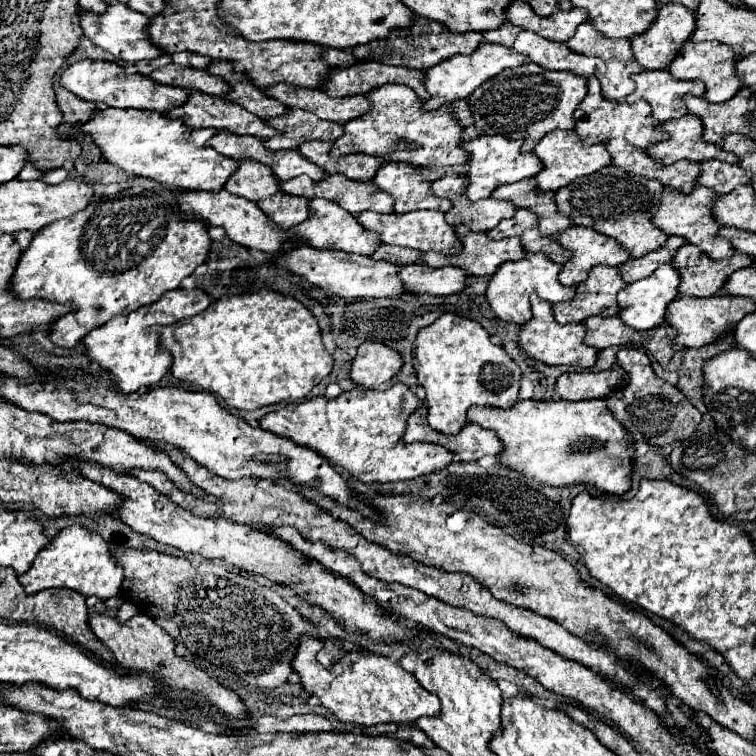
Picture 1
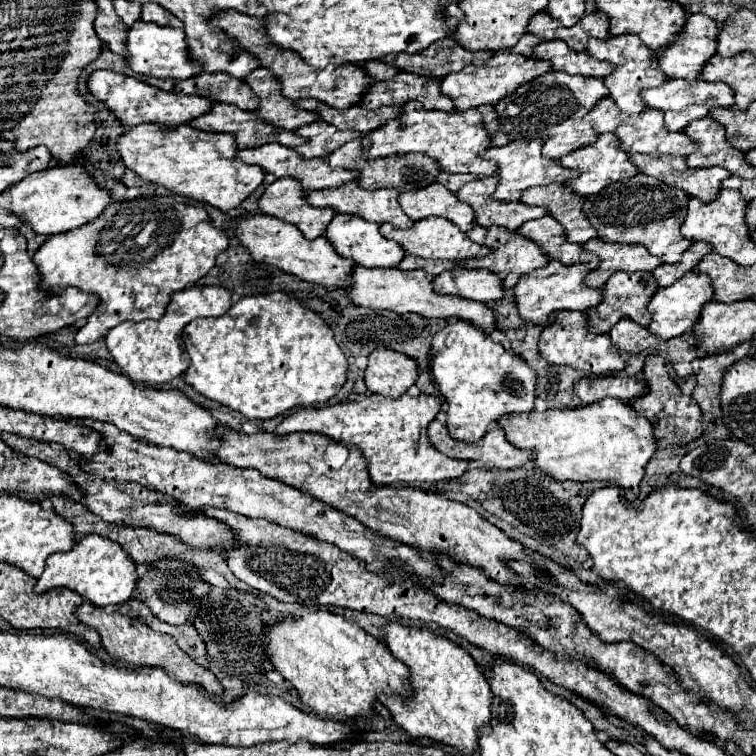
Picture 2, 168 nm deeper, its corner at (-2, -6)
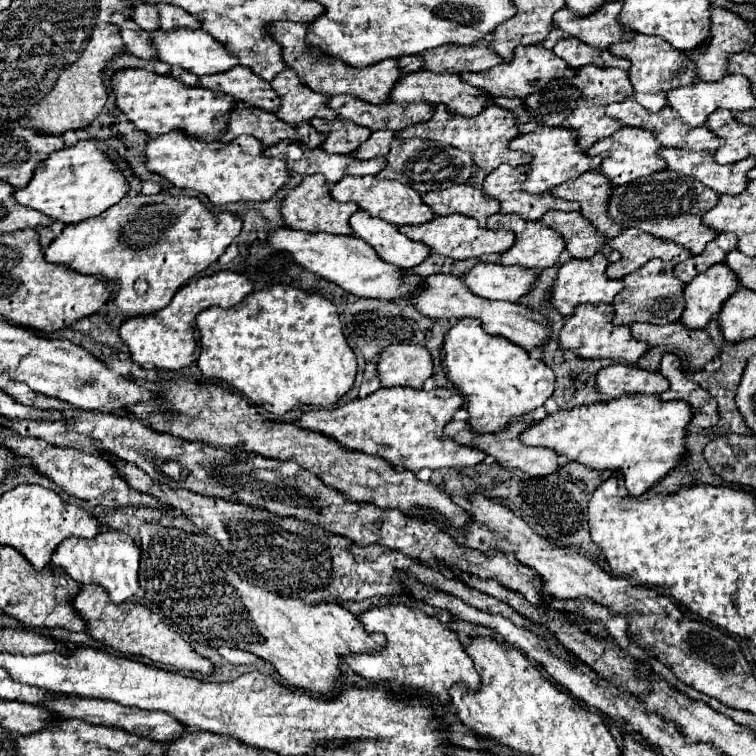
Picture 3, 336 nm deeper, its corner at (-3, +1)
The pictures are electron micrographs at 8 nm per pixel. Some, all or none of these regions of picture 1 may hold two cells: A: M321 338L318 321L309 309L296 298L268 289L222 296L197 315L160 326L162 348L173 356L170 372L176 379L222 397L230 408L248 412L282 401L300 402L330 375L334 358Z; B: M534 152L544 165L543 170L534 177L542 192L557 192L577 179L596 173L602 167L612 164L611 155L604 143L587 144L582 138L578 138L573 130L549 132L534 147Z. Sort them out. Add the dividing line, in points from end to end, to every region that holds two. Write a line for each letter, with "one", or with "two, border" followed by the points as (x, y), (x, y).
A: one
B: one

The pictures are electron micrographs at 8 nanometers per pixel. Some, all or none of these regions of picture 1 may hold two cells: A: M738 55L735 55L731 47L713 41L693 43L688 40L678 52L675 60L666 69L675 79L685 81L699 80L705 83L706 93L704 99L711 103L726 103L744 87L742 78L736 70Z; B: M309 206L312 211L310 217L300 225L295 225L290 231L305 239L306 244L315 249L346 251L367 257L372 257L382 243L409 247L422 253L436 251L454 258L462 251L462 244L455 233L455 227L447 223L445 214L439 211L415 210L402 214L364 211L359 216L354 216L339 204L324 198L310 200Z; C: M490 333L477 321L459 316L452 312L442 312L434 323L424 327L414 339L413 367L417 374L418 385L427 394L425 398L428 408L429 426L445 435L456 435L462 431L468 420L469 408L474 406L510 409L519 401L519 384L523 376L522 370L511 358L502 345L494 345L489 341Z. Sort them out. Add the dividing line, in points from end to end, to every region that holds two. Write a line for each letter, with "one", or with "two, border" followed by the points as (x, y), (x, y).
A: one
B: two, border (356, 216), (356, 220), (364, 228), (373, 230), (382, 242)
C: one

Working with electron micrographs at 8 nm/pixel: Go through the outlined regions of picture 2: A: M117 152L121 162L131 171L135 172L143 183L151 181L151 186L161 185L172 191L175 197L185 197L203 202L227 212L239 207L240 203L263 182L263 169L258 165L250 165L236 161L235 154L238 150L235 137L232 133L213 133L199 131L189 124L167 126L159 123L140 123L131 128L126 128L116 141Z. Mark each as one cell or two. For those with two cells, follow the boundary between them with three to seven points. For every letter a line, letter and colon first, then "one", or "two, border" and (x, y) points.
A: one

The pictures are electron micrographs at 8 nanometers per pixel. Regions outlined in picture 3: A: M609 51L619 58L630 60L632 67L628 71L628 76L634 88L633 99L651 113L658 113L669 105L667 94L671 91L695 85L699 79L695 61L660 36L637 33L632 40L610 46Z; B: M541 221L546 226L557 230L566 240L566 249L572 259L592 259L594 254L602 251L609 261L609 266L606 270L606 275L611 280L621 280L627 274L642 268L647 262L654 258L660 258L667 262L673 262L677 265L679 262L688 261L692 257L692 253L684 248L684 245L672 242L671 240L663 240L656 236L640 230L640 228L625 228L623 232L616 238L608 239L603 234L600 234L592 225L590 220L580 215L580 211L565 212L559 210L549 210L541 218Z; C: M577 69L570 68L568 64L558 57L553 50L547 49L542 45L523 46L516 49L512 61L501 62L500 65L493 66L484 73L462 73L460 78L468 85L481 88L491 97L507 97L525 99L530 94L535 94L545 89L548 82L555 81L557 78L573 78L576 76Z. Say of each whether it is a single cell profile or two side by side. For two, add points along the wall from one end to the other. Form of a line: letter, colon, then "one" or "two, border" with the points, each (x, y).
A: one
B: two, border (609, 239), (608, 244), (620, 254), (618, 259), (609, 263)
C: one

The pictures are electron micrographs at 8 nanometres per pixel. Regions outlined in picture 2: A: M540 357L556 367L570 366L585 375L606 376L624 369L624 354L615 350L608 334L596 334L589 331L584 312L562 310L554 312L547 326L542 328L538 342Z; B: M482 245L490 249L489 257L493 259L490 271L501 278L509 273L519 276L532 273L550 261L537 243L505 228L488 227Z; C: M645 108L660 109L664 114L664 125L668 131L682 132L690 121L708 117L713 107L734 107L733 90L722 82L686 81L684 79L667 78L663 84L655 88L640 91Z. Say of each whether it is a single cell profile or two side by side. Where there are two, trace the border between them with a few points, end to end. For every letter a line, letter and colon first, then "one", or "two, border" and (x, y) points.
A: one
B: one
C: one

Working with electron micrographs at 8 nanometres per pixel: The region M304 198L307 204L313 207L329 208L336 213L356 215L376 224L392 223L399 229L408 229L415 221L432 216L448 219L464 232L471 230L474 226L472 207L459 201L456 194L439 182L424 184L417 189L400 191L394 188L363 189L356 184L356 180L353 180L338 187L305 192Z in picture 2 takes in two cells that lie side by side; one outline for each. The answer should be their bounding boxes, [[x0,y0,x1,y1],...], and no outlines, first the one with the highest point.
[[304,180,414,229],[398,182,474,232]]

